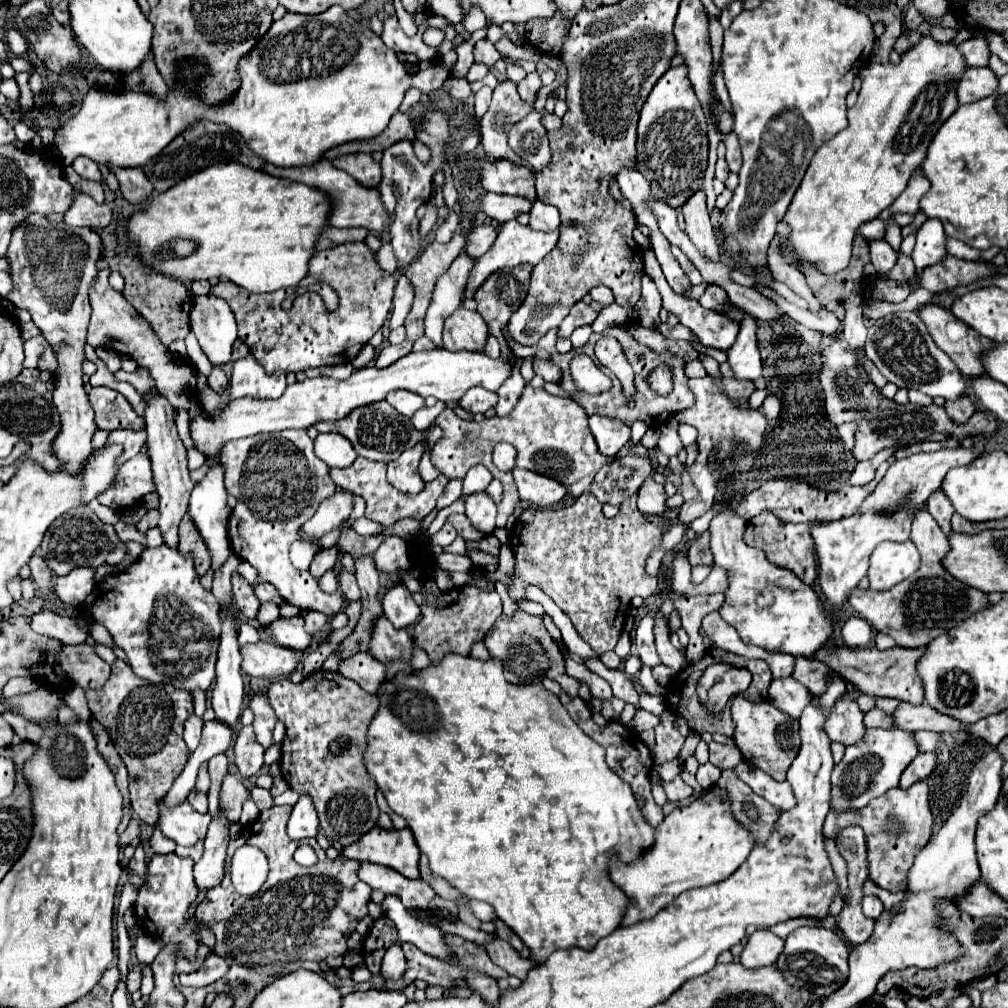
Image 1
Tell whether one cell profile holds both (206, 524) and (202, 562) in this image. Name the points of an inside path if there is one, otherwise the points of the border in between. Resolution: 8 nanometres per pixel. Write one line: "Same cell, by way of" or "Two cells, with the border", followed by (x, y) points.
Two cells, with the border (188, 514), (209, 550), (211, 568)

